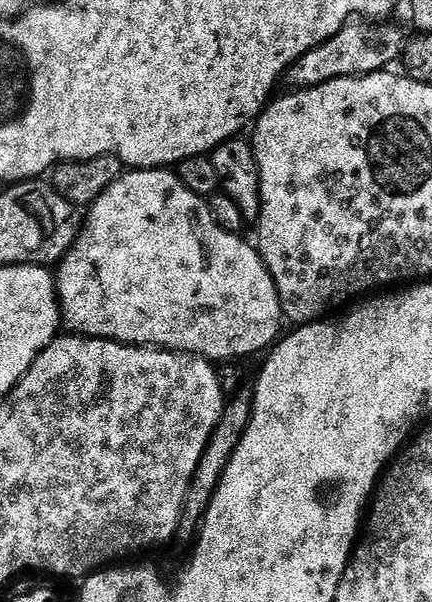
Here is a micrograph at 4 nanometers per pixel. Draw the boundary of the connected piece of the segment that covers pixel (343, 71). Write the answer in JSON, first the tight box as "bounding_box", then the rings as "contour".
{"bounding_box":[286,21,406,88],"contour":[[[349,21],[338,33],[334,33],[334,37],[330,37],[322,45],[318,45],[314,49],[310,49],[310,53],[306,53],[296,63],[293,63],[286,72],[286,79],[292,82],[293,88],[313,87],[314,85],[322,85],[326,81],[334,81],[342,77],[354,77],[355,75],[369,75],[375,71],[382,71],[393,66],[392,62],[399,60],[404,54],[406,46],[406,38],[396,27],[384,27],[380,21]]]}

